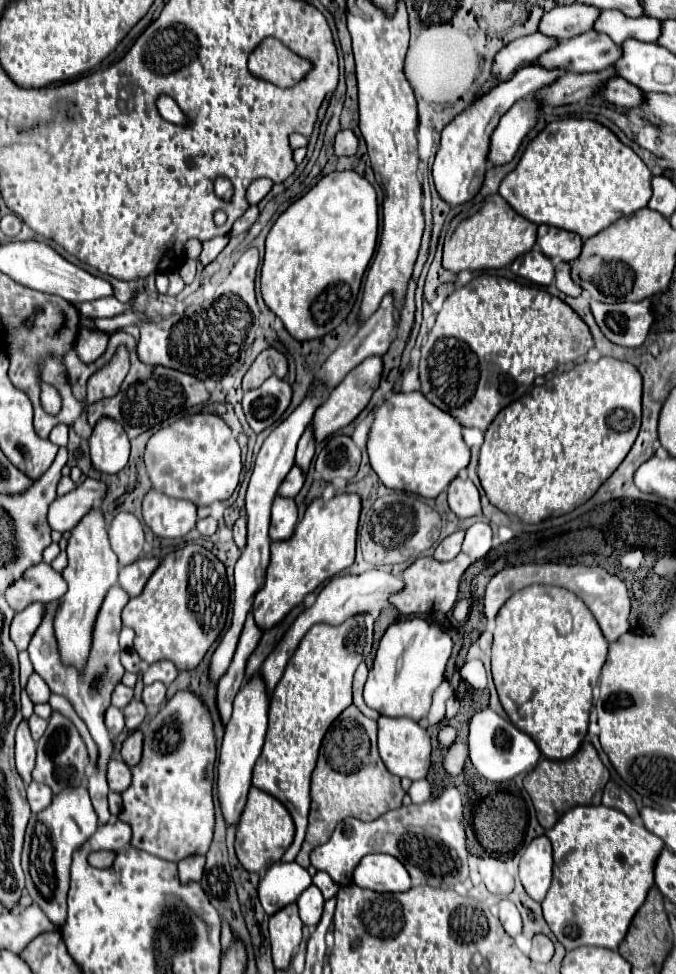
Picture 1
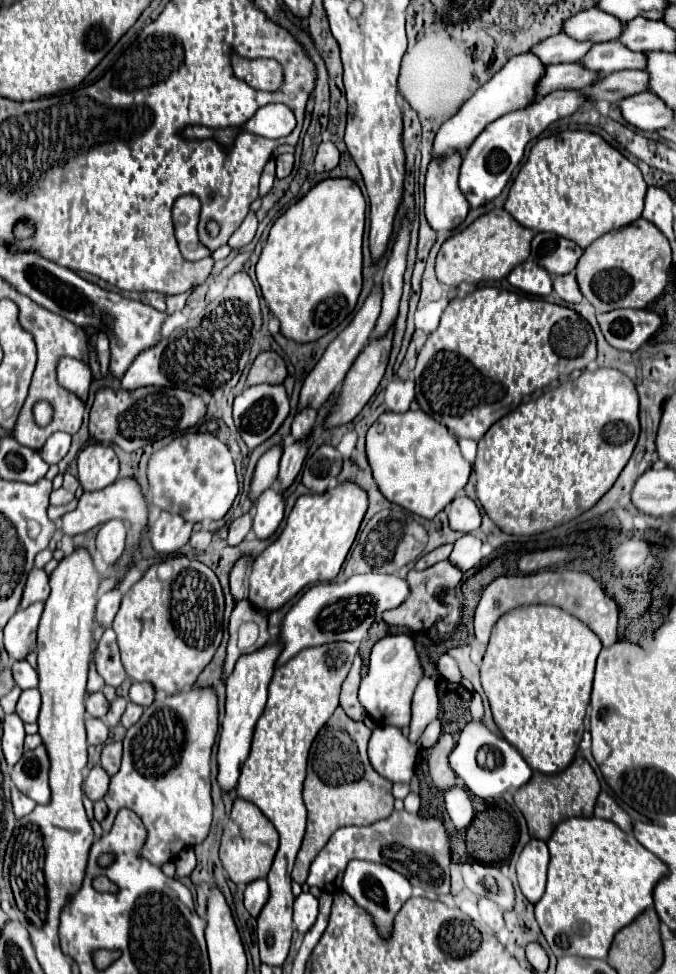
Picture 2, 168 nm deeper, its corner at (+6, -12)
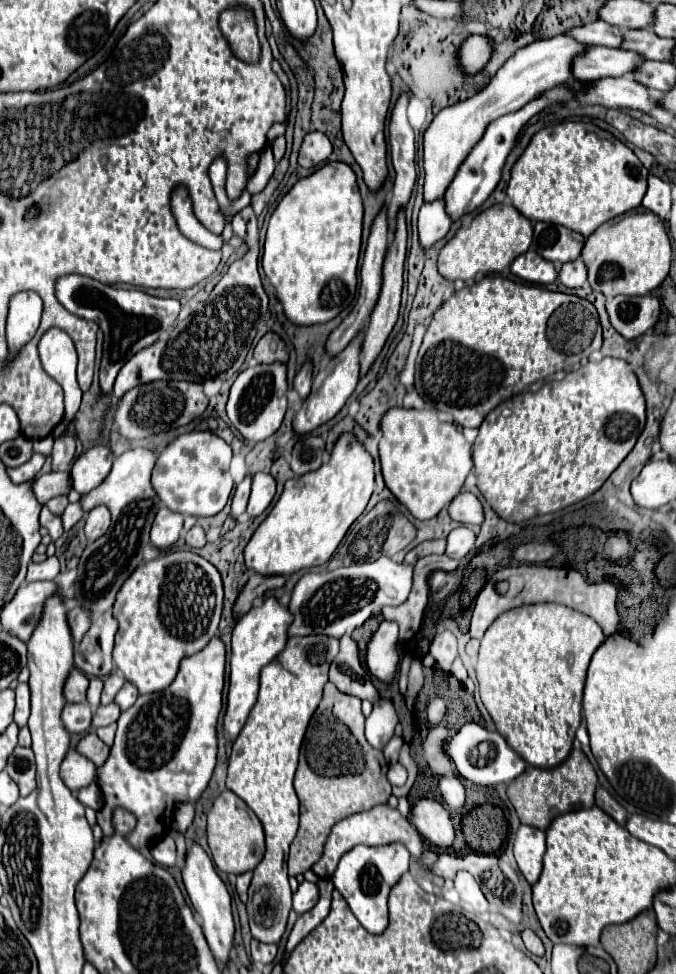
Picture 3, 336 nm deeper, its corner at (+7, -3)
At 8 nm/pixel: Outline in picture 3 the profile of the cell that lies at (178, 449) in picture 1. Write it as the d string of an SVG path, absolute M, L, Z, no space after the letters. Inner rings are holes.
M193 431L177 437L169 447L159 453L157 463L153 467L153 489L157 491L161 503L181 515L193 517L213 517L217 515L231 491L233 477L229 473L231 463L231 447L211 431Z

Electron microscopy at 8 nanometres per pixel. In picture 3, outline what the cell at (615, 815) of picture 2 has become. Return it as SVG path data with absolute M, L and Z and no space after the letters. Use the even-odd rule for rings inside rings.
M603 787L597 789L597 807L601 807L607 815L611 815L619 825L625 825L625 821L627 821L627 811L625 811Z

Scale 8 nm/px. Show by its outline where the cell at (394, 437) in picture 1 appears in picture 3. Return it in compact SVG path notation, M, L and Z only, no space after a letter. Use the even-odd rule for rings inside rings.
M389 409L381 421L381 431L379 457L385 485L415 519L433 519L457 497L473 469L471 445L453 423L439 421L431 409Z

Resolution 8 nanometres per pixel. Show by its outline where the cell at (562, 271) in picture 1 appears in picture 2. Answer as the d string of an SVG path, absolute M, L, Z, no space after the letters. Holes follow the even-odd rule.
M572 272L564 274L564 276L554 276L552 284L554 284L554 292L562 300L566 300L566 302L580 302L582 300L582 294L578 290L578 284L576 284L576 278Z

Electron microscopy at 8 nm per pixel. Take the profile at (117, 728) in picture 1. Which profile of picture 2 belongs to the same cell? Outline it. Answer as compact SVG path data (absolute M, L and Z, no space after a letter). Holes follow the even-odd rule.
M86 718L88 744L104 744L110 736L110 728L100 718Z

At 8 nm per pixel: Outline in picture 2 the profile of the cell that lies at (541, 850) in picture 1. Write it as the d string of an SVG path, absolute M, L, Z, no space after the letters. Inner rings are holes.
M530 840L518 858L518 864L516 864L518 884L522 894L532 904L536 904L546 890L548 858L550 858L548 848L546 848L546 842L542 840Z

